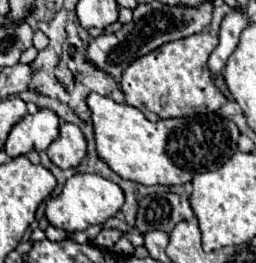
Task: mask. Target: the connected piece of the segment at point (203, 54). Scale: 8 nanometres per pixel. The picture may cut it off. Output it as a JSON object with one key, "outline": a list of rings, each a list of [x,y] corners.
{"outline":[[[201,31],[197,35],[171,41],[159,49],[135,59],[121,77],[121,91],[131,107],[153,119],[165,117],[191,117],[199,113],[217,111],[227,103],[223,93],[215,87],[207,59],[217,47],[217,35]]]}

